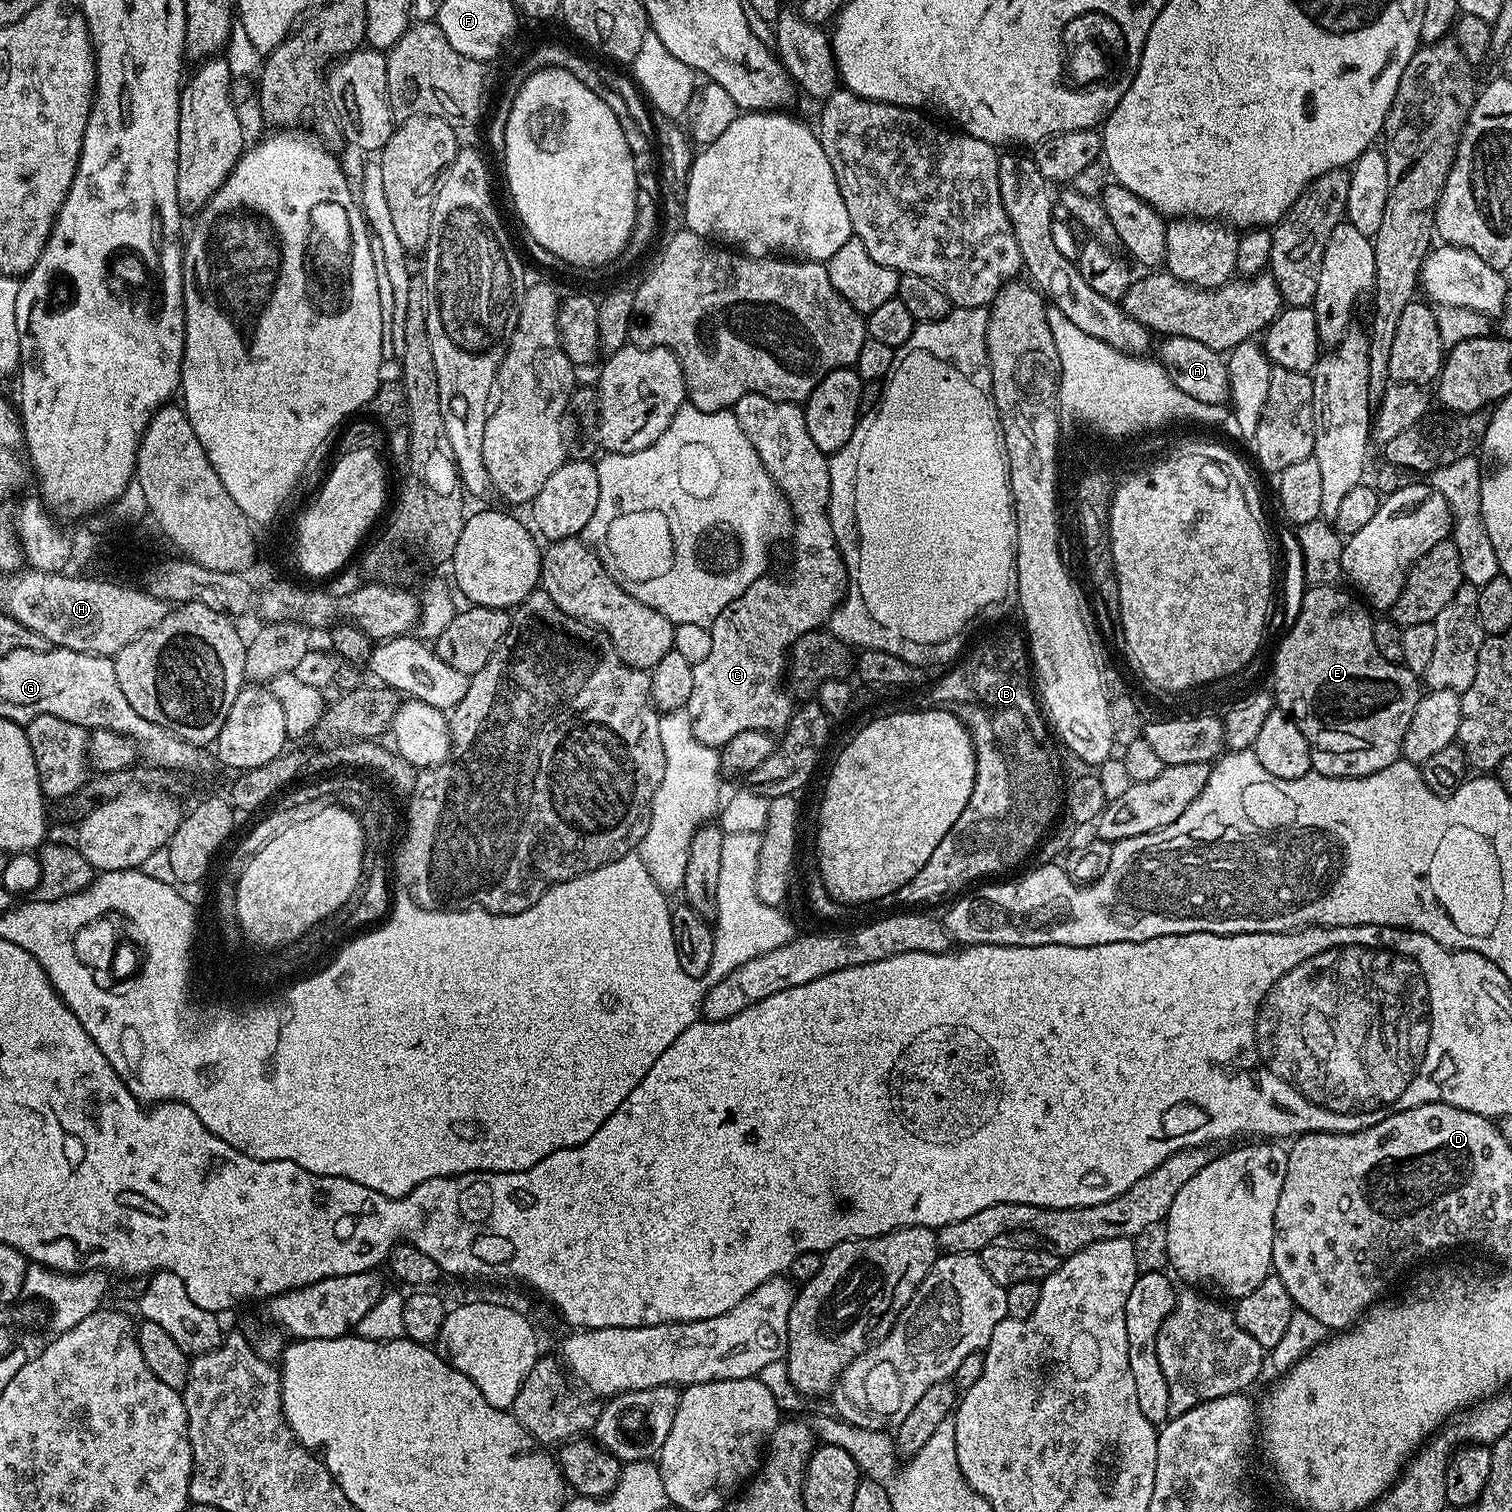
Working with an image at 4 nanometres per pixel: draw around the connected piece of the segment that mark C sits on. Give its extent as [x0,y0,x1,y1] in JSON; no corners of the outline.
[686,392,850,750]

